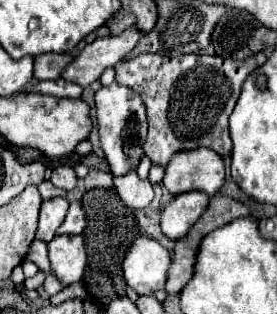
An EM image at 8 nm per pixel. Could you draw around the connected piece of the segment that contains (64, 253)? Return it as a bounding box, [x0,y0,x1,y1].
[49,235,87,287]

